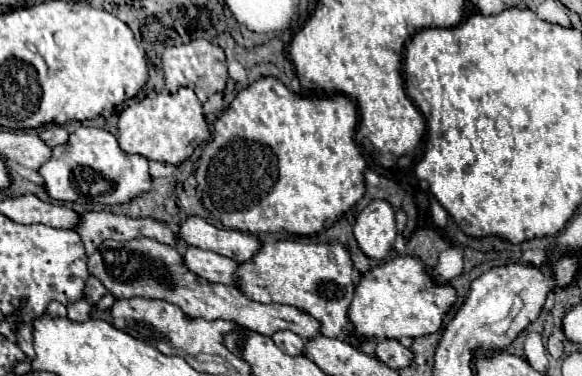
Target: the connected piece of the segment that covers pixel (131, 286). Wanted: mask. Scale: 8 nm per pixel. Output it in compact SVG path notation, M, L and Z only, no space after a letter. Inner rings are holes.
M135 238L129 242L115 242L105 240L97 252L89 258L89 272L103 282L107 292L111 292L117 300L123 298L147 298L147 300L165 300L169 304L177 304L185 314L193 318L205 320L231 320L239 326L245 326L253 332L263 336L271 336L279 330L291 330L303 340L313 340L321 334L321 324L309 316L307 312L295 306L283 304L261 304L249 300L239 288L213 284L197 274L193 274L187 266L183 256L167 244L161 244L153 238Z

